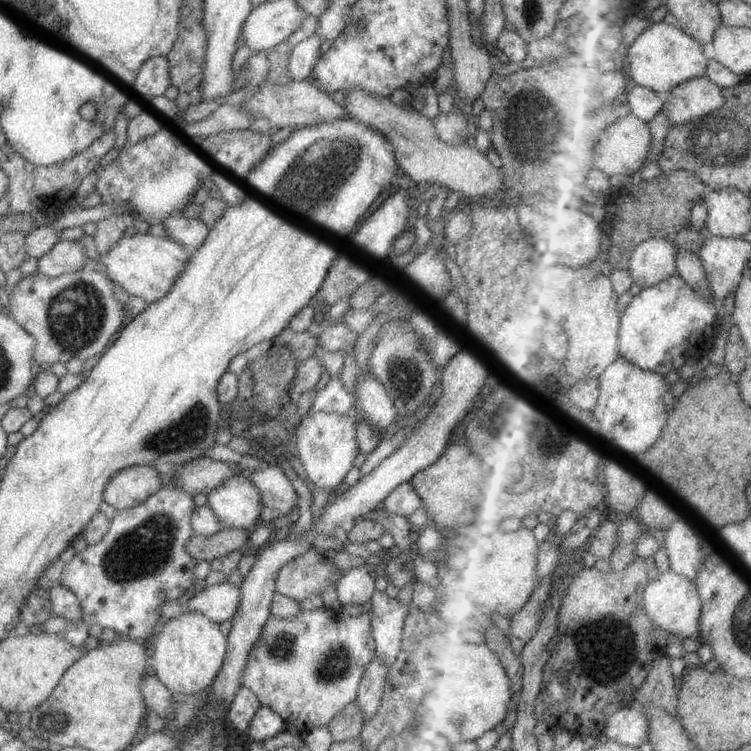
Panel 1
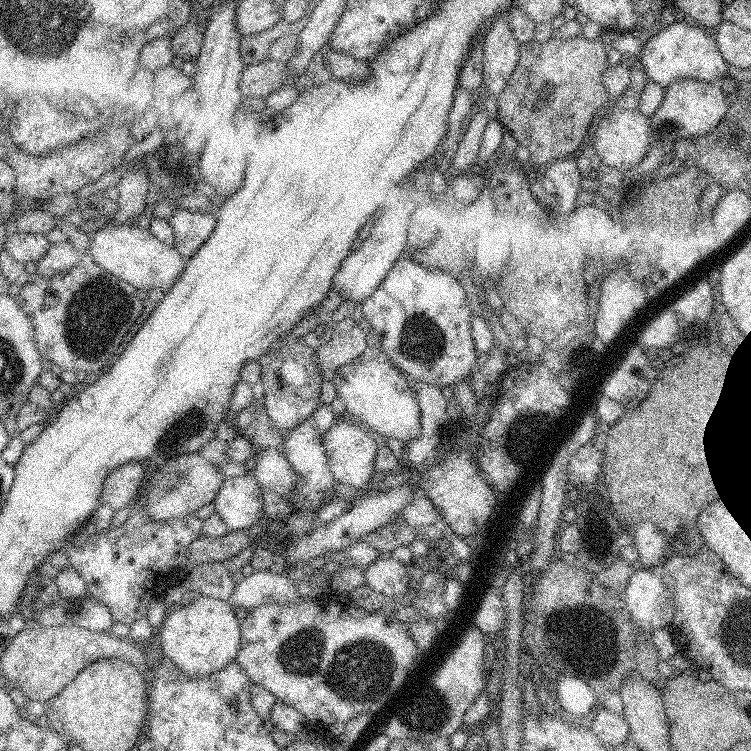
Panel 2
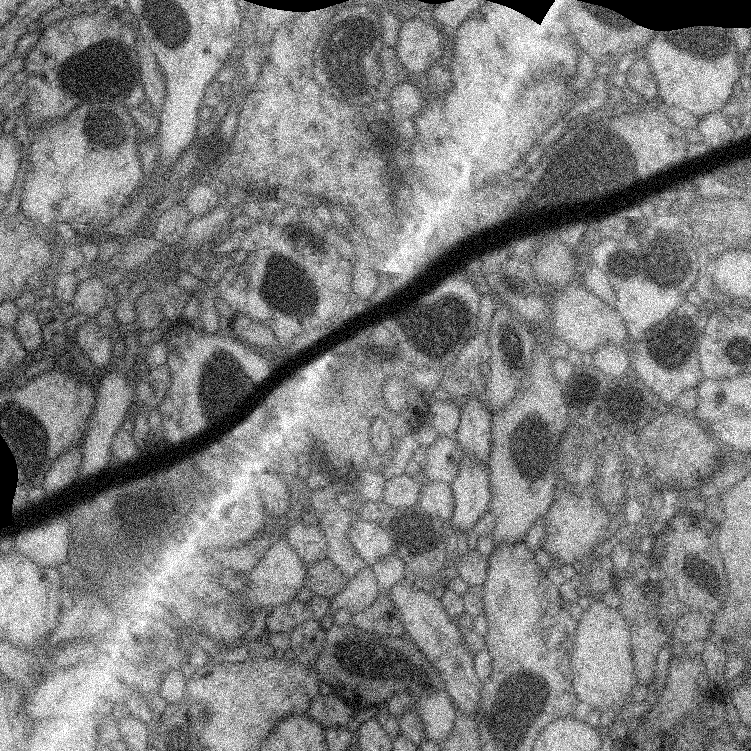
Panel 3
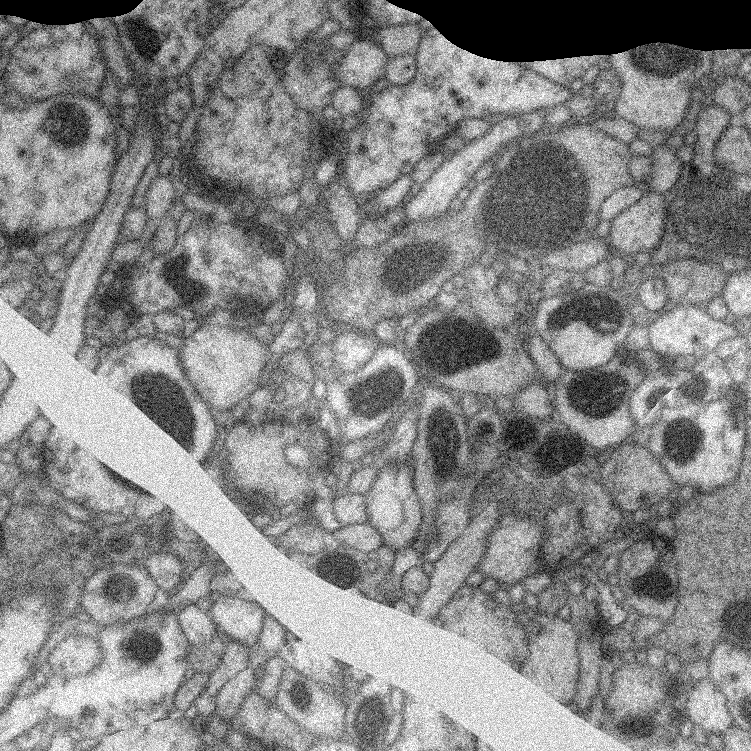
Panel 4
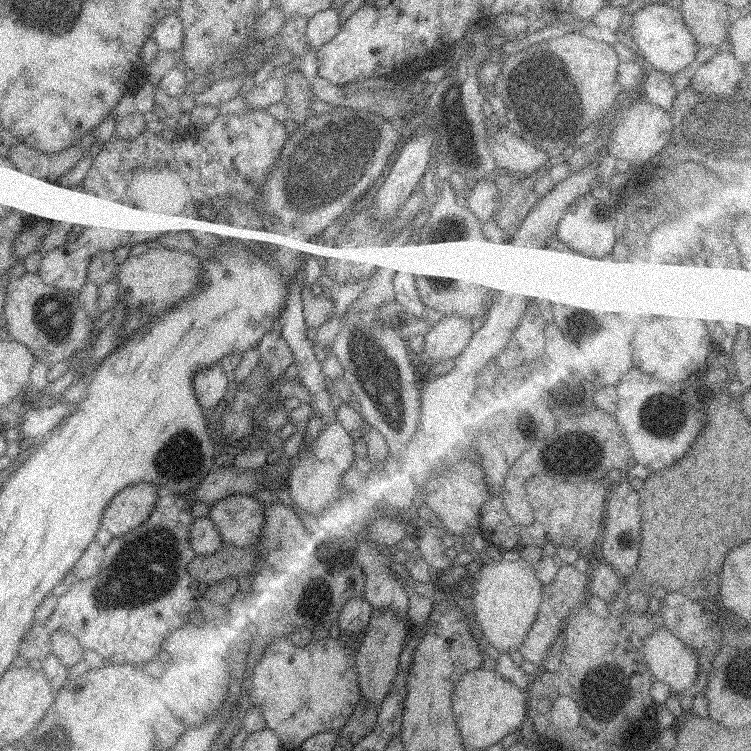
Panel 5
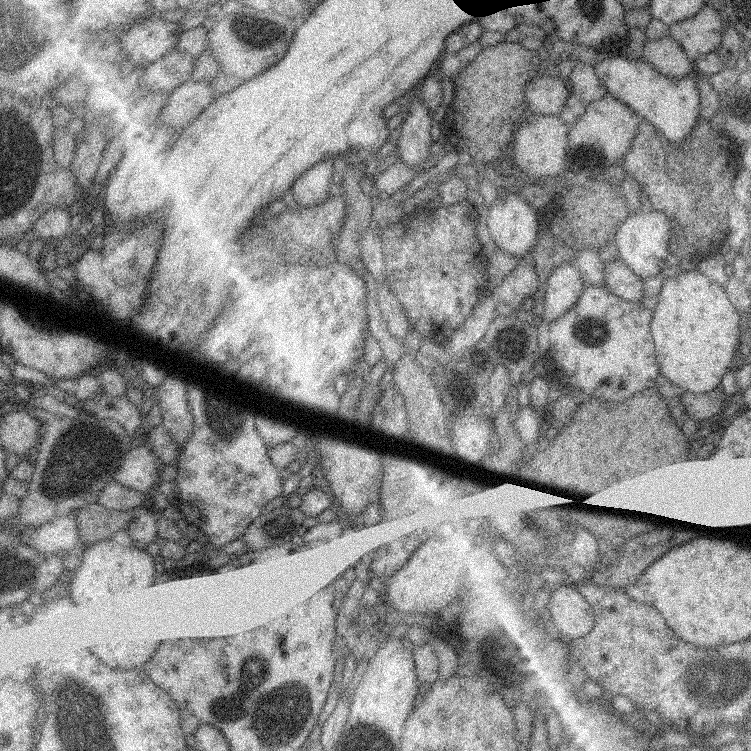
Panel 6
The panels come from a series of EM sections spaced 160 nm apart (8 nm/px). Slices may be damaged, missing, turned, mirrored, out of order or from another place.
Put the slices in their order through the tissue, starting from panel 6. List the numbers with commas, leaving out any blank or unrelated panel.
6, 2, 1, 5, 4, 3

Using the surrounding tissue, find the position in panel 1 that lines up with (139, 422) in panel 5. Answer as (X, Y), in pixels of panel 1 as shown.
(153, 405)

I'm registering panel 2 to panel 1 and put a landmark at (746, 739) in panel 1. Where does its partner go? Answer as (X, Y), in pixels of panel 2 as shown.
(742, 750)

